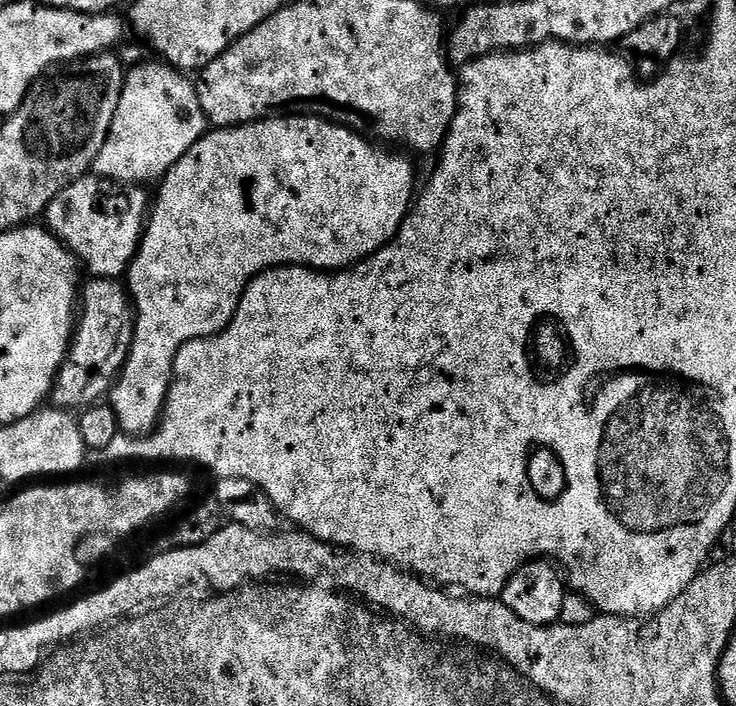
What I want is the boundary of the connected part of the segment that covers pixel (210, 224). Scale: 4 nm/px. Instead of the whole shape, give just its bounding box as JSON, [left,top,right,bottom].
[110,114,417,438]

